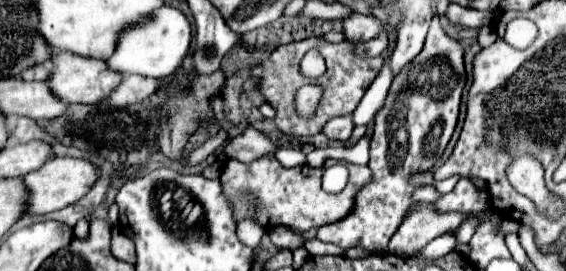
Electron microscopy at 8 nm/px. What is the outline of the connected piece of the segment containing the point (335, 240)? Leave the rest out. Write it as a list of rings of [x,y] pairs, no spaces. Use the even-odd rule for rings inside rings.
[[[434,18],[424,48],[416,54],[410,66],[404,66],[402,72],[398,72],[388,90],[384,108],[376,114],[368,162],[372,180],[356,194],[354,210],[342,222],[322,226],[316,236],[318,240],[342,248],[364,246],[372,254],[388,252],[388,240],[414,206],[412,194],[420,186],[410,182],[410,176],[416,172],[428,172],[442,158],[452,138],[464,84],[464,50],[454,38],[444,34],[438,18]],[[400,118],[404,118],[404,122],[400,122]]]

